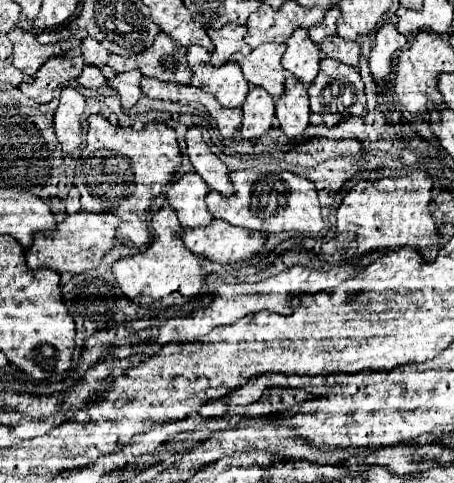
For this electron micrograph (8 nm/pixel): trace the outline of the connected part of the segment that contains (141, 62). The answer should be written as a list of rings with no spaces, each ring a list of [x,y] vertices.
[[[163,32],[157,34],[151,48],[137,56],[109,56],[109,66],[115,72],[139,68],[143,76],[153,76],[157,80],[173,80],[181,84],[189,84],[191,80],[191,70],[185,62],[185,48],[175,44],[175,40]]]

